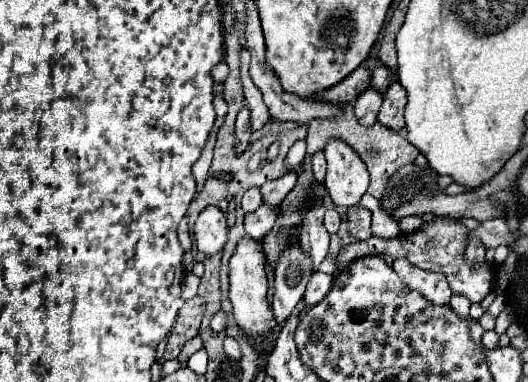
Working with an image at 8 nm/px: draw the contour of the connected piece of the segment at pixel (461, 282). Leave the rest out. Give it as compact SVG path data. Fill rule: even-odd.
M434 217L432 221L424 223L424 227L416 233L406 233L396 239L380 239L380 237L370 237L366 241L356 241L352 245L346 245L340 249L336 257L336 273L344 271L354 259L360 259L364 255L378 255L378 257L388 257L388 259L408 259L412 265L436 273L444 273L452 291L468 297L472 303L480 303L494 287L494 271L492 265L484 263L482 267L470 267L464 261L464 225L444 219L444 217Z

